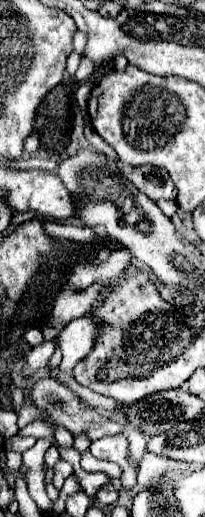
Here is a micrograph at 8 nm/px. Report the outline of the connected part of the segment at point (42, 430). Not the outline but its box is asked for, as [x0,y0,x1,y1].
[19,422,57,446]

